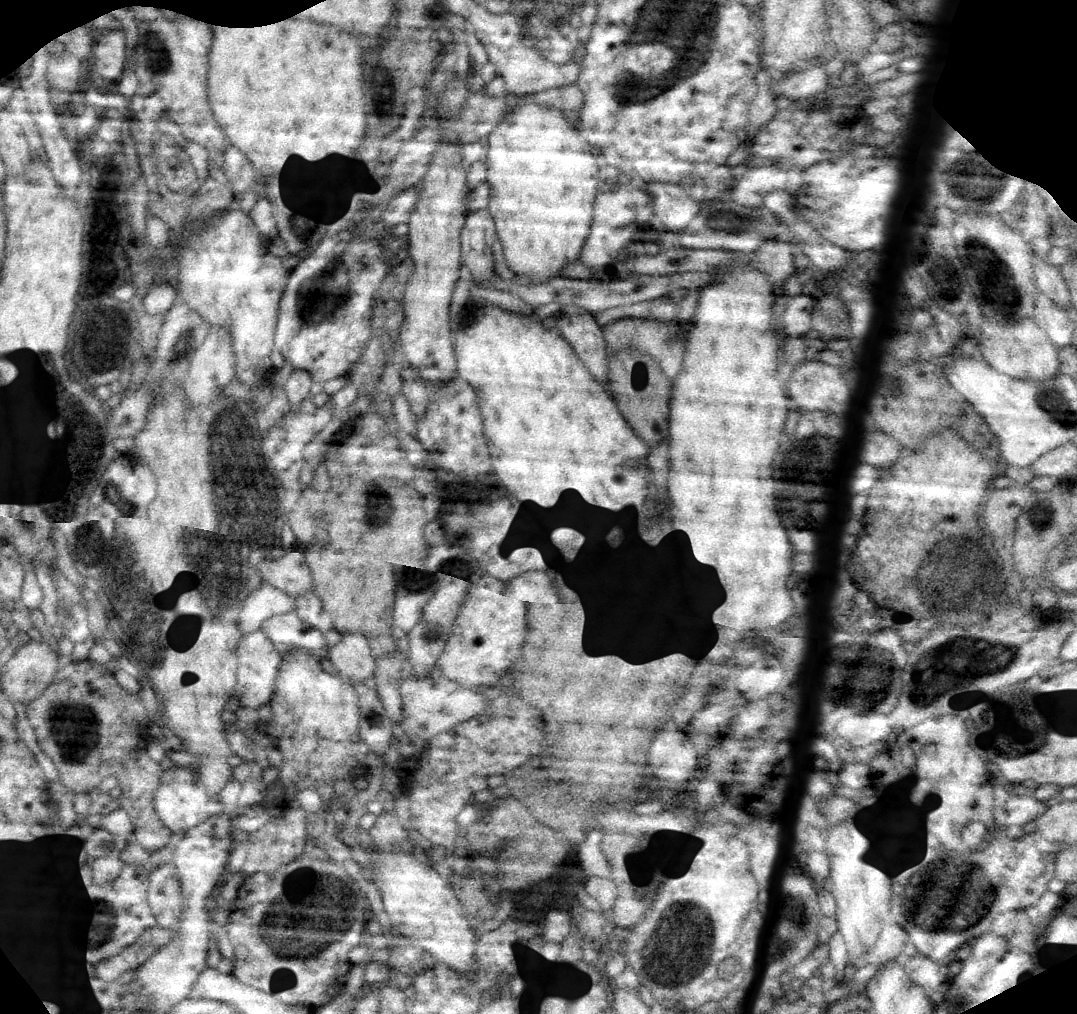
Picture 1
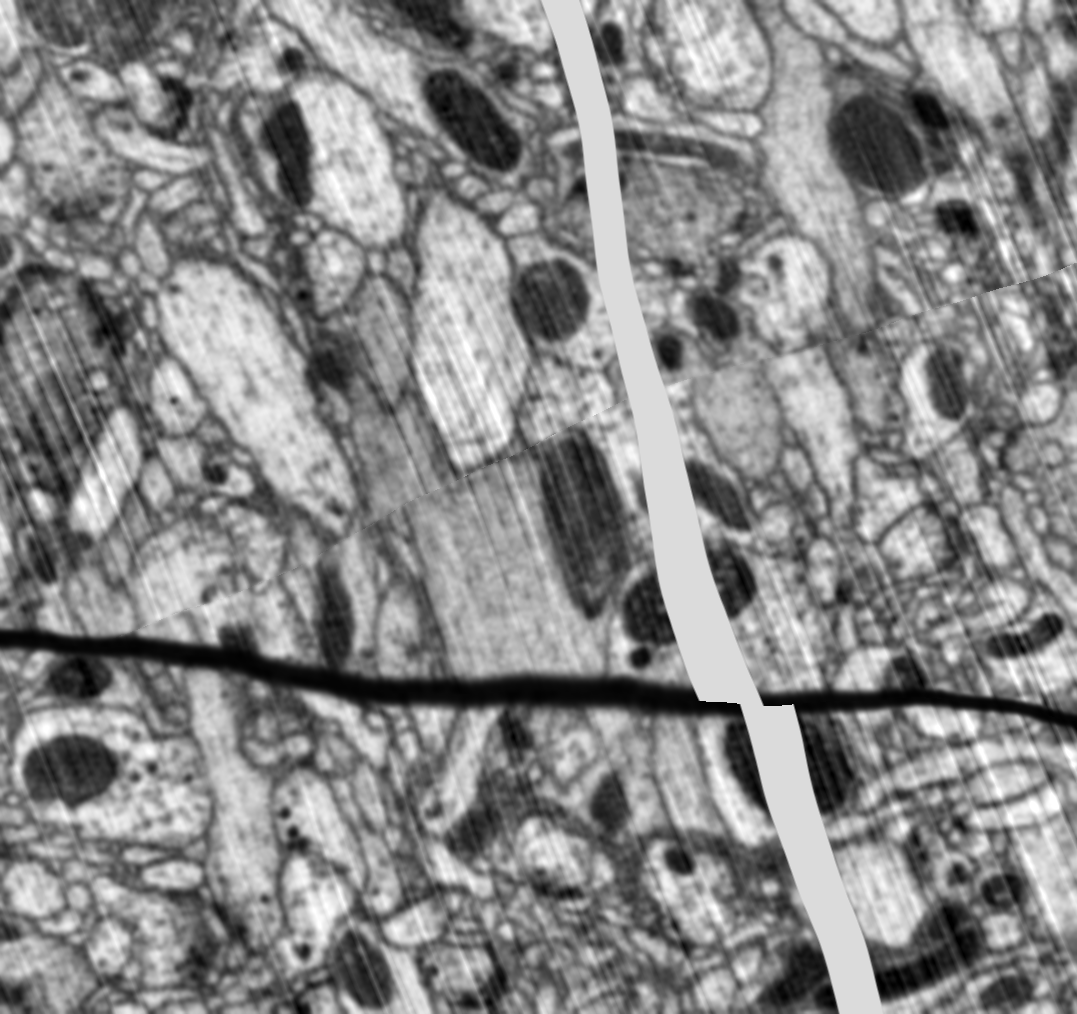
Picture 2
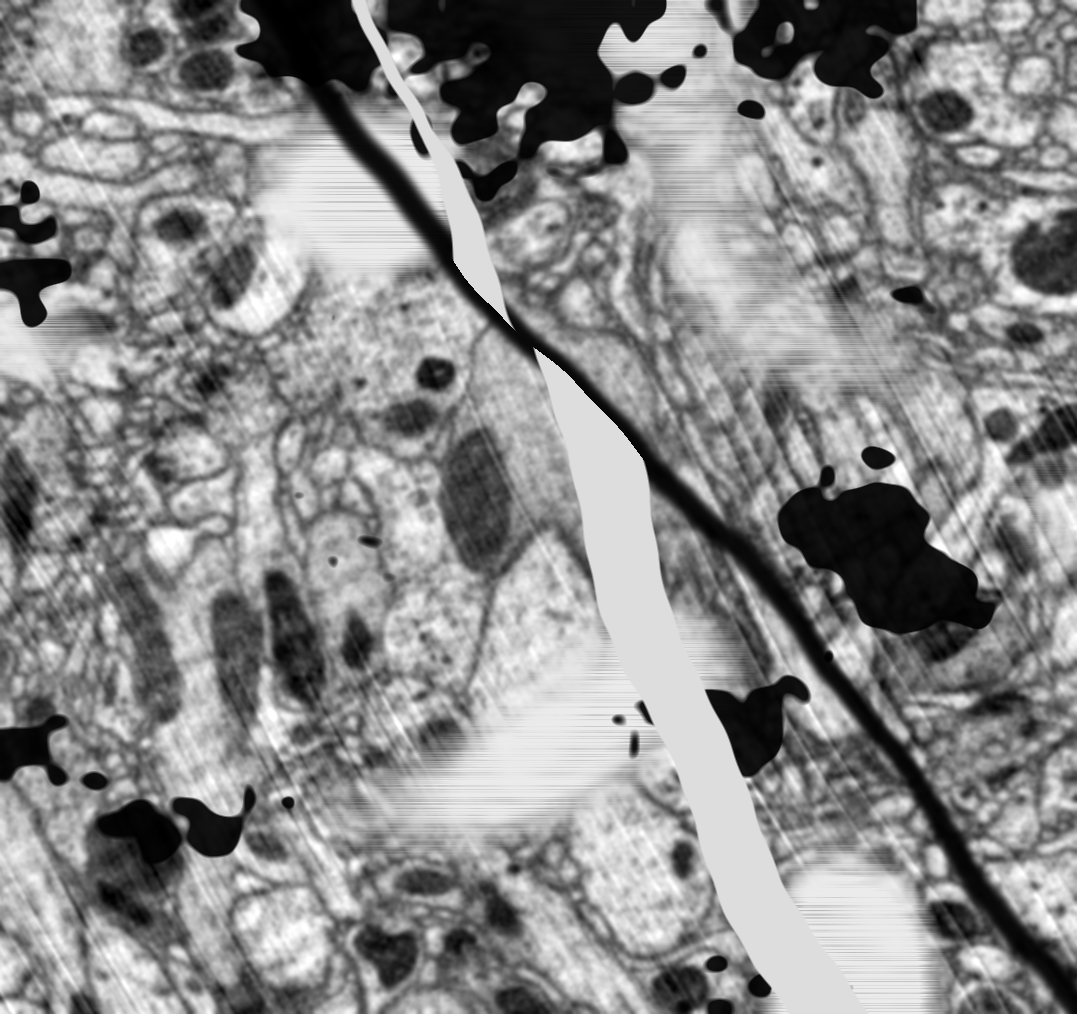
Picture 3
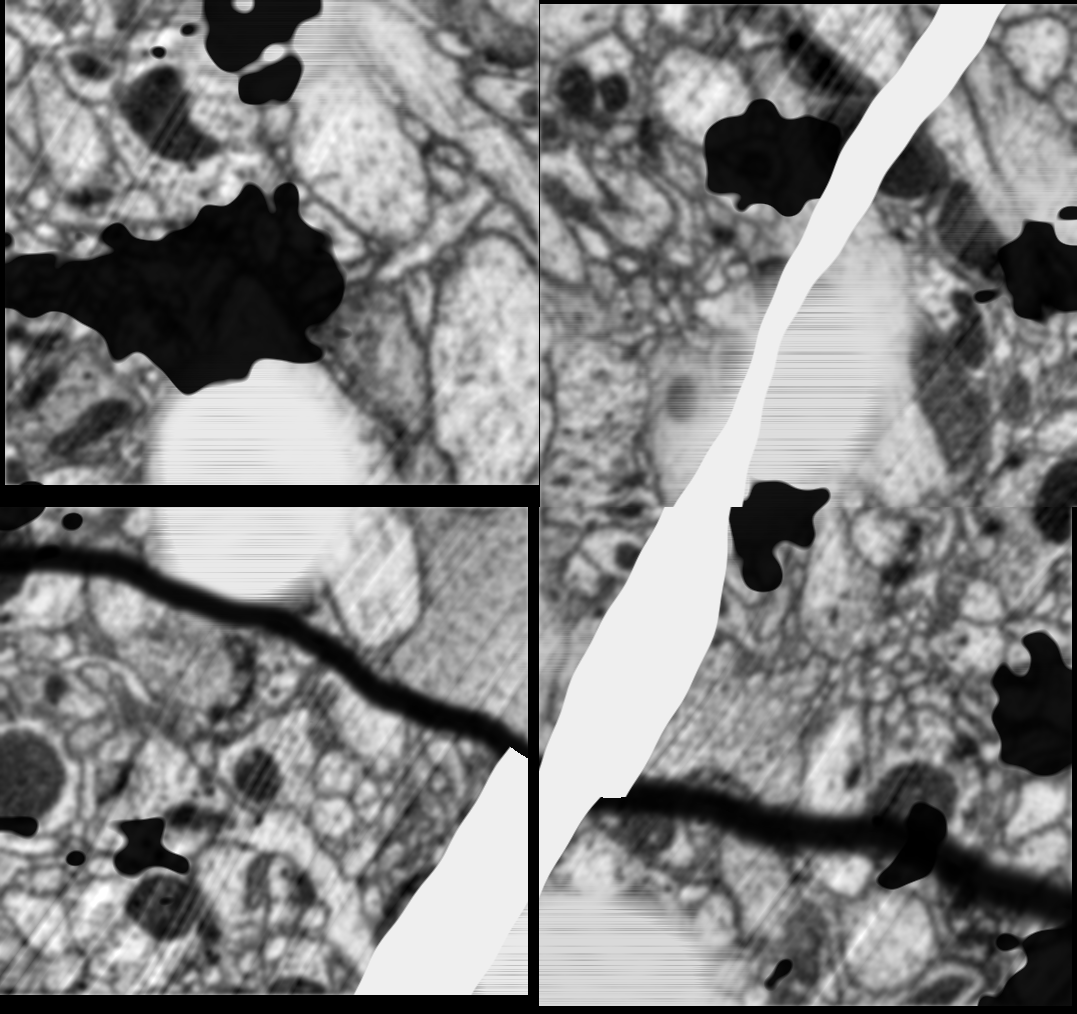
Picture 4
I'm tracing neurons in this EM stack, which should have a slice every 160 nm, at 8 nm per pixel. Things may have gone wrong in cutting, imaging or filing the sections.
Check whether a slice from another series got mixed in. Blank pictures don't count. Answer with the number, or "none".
none

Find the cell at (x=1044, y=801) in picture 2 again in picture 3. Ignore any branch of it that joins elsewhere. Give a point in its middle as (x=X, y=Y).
(x=105, y=123)

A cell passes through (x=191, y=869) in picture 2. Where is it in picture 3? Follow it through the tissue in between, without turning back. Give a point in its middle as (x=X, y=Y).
(x=981, y=155)

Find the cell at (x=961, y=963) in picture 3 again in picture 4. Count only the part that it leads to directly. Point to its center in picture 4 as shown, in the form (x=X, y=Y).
(x=39, y=31)

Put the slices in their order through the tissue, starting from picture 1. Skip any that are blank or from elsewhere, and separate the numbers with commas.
1, 4, 3, 2

